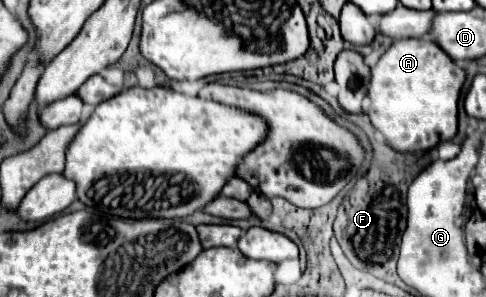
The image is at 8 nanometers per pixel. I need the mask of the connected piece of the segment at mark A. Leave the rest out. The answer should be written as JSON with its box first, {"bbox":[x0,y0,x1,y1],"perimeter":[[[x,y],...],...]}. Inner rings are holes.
{"bbox":[368,38,466,152],"perimeter":[[[404,38],[396,40],[378,64],[372,68],[372,80],[368,88],[370,108],[368,116],[376,130],[386,136],[386,142],[398,152],[424,152],[440,142],[452,140],[458,132],[458,98],[466,80],[466,70],[454,64],[450,56],[444,56],[436,44],[428,38]]]}

